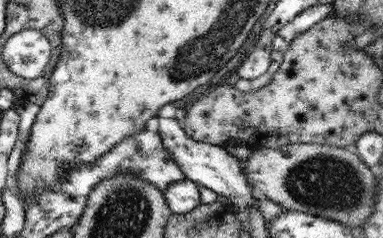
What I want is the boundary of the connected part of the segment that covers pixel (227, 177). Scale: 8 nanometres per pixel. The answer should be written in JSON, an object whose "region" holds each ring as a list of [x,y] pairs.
{"region":[[[159,117],[160,126],[158,133],[161,134],[165,143],[165,149],[174,157],[178,166],[185,173],[185,178],[190,179],[198,185],[205,186],[218,195],[228,197],[229,204],[235,210],[245,210],[245,208],[255,208],[256,200],[252,196],[255,192],[253,184],[250,184],[249,177],[245,173],[245,164],[242,159],[228,152],[224,146],[208,144],[206,142],[194,140],[185,133],[179,121],[175,118]]]}

